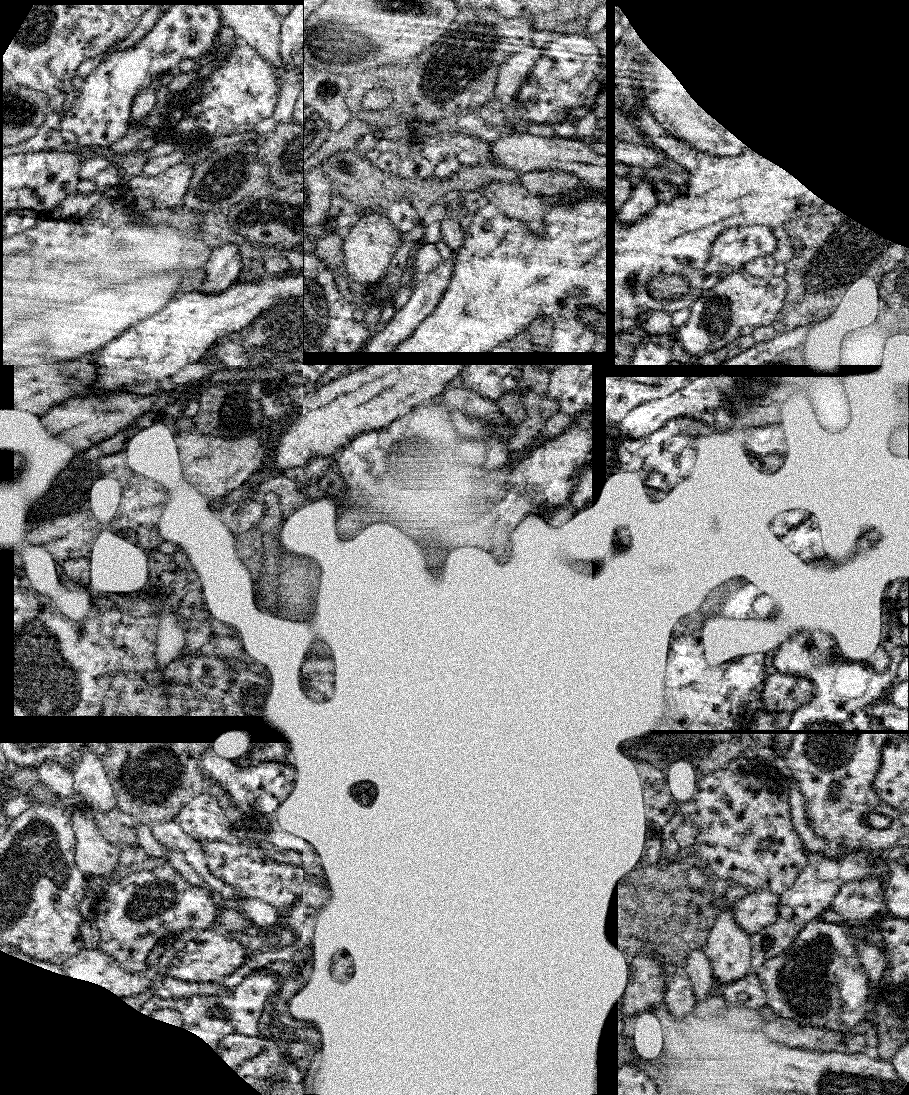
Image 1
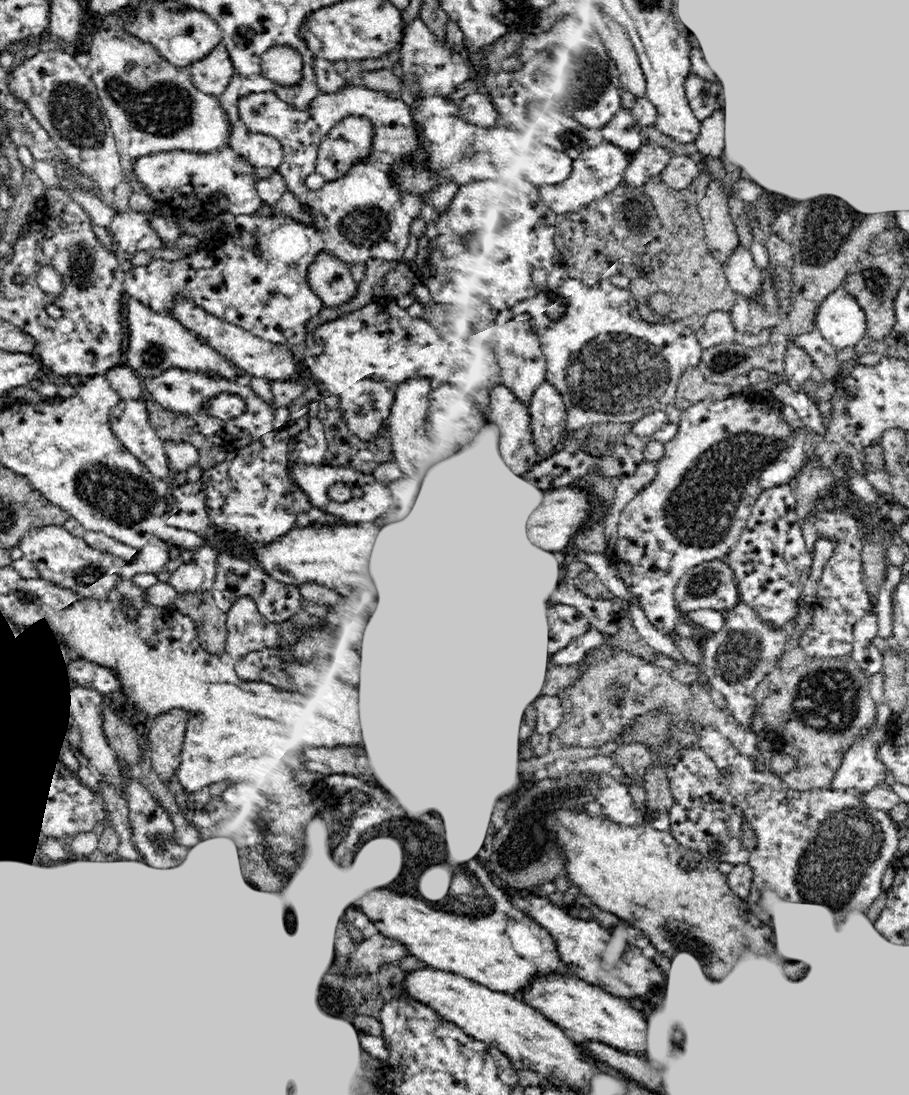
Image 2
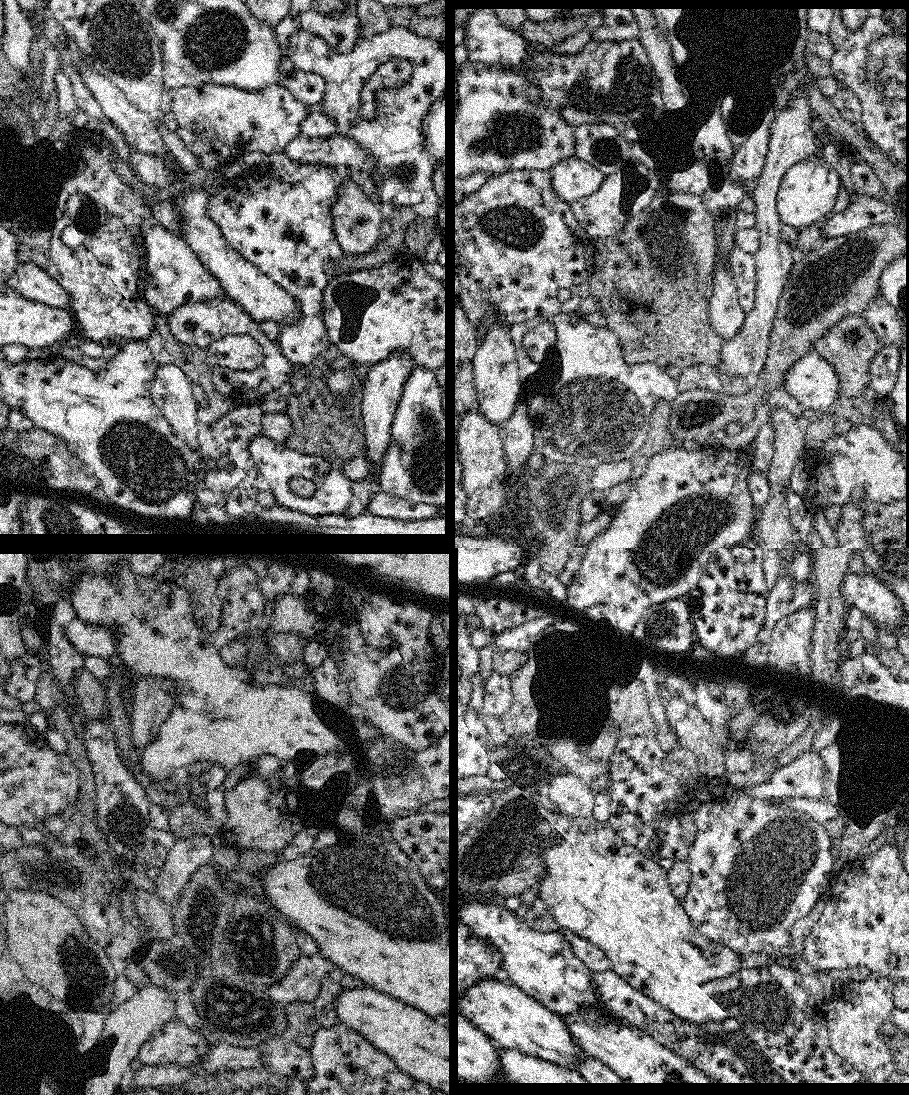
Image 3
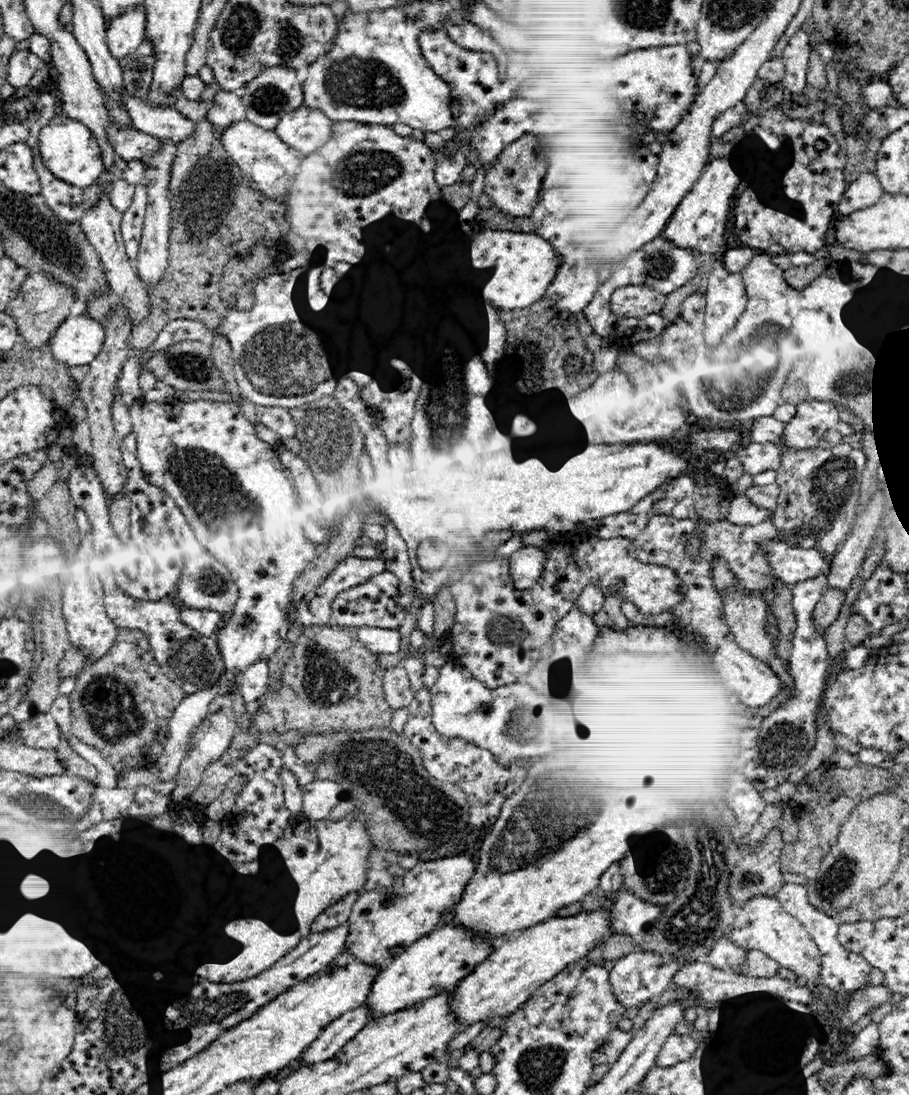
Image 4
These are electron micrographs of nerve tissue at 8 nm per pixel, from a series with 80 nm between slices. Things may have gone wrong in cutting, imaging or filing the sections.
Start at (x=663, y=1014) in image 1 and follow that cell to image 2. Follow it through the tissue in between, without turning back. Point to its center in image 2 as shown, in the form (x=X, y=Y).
(x=715, y=131)

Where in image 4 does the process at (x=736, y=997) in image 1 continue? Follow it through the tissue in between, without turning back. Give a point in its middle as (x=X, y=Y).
(x=226, y=107)

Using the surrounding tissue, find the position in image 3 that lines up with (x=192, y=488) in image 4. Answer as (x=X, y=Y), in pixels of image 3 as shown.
(x=694, y=543)

